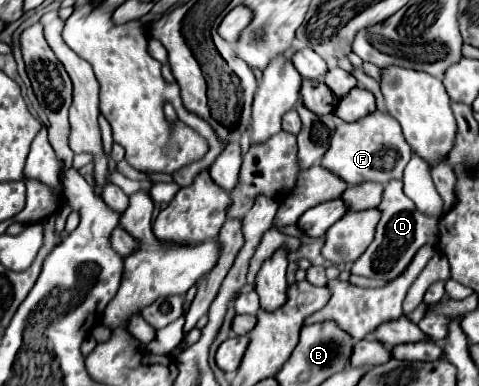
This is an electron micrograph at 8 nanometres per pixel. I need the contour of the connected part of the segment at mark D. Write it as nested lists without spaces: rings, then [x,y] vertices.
[[[389,181],[385,185],[379,209],[381,209],[383,215],[381,215],[381,221],[377,225],[375,239],[365,249],[365,253],[353,263],[351,273],[371,277],[371,279],[379,279],[379,281],[391,281],[399,273],[403,273],[403,269],[407,269],[407,265],[411,263],[411,259],[419,251],[419,247],[437,241],[439,217],[431,217],[431,215],[417,211],[415,203],[403,193],[401,181]]]

